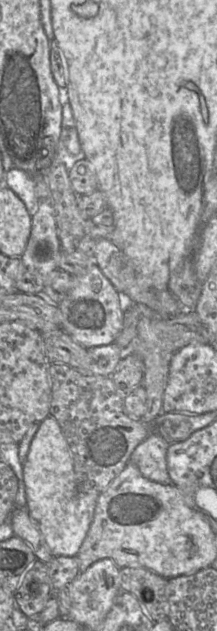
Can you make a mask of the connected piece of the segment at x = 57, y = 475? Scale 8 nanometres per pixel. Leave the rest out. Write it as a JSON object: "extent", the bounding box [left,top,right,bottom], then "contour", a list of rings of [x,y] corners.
{"extent":[23,415,100,557],"contour":[[[51,415],[41,422],[31,442],[23,475],[28,513],[51,553],[54,557],[77,556],[93,521],[100,493],[82,490],[74,472],[68,442]]]}

